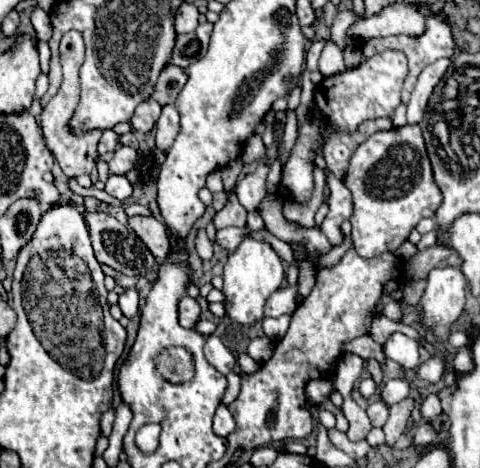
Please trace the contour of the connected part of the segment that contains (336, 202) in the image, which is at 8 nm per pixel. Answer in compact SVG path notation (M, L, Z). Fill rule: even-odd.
M327 172L327 184L329 184L329 190L331 190L331 196L327 200L329 214L321 224L321 232L331 242L335 242L339 246L343 242L343 234L341 234L339 226L341 226L343 220L351 218L351 214L353 214L353 198L351 198L349 188L345 188L345 184L341 180L337 180L331 172Z

